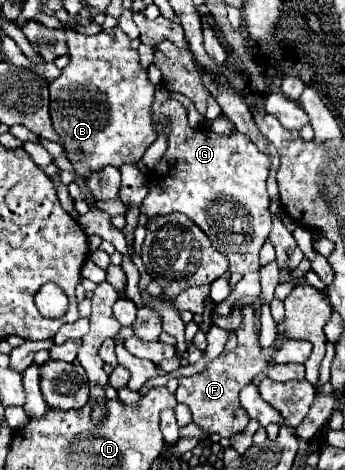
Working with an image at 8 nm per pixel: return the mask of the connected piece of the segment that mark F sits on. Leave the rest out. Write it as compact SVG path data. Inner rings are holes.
M250 303L242 307L242 323L236 329L238 347L234 351L222 351L220 357L214 359L212 363L208 363L204 371L200 371L192 377L180 379L180 385L176 391L176 401L190 407L194 423L200 425L204 433L210 433L210 435L218 433L220 437L232 437L232 435L244 431L250 421L248 413L240 407L238 393L242 391L242 387L246 387L254 377L258 377L272 363L272 355L280 347L280 341L282 341L282 335L278 333L276 341L274 341L274 349L272 347L262 349L258 343L260 325L256 323L254 315L256 315L256 311Z

